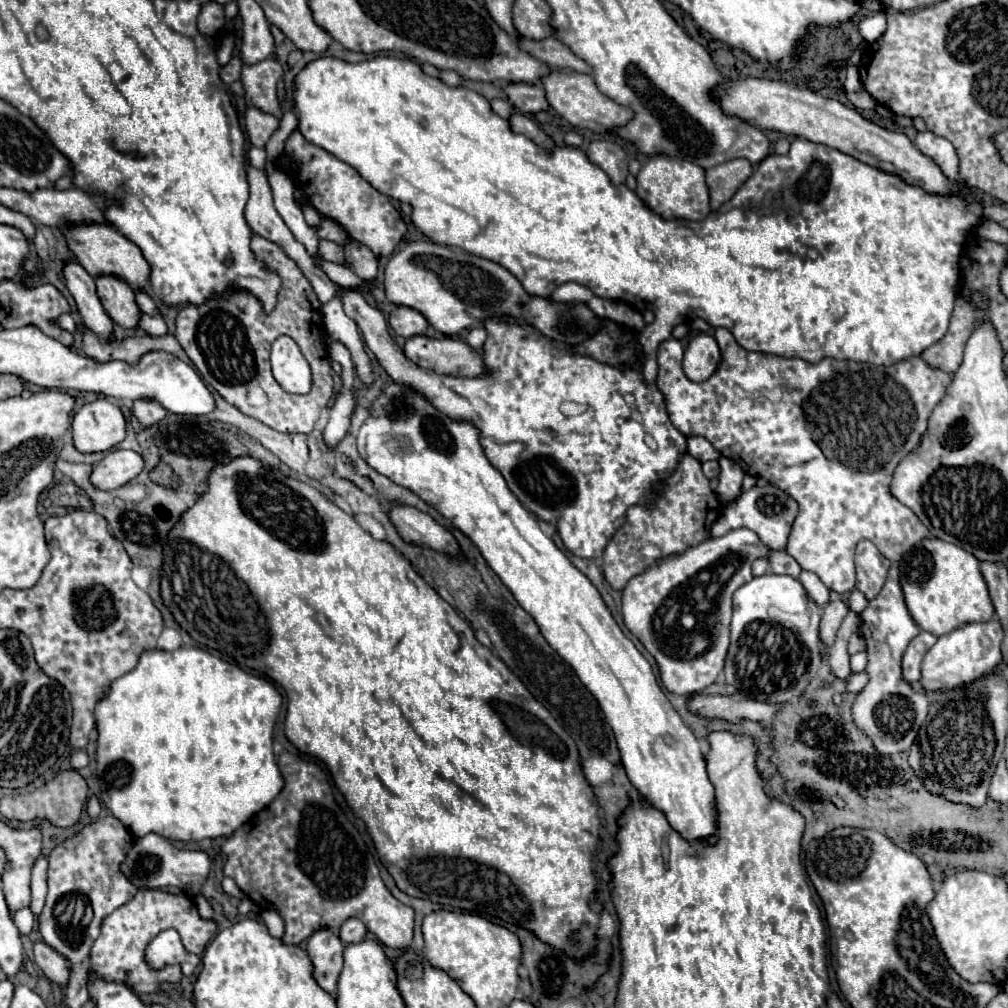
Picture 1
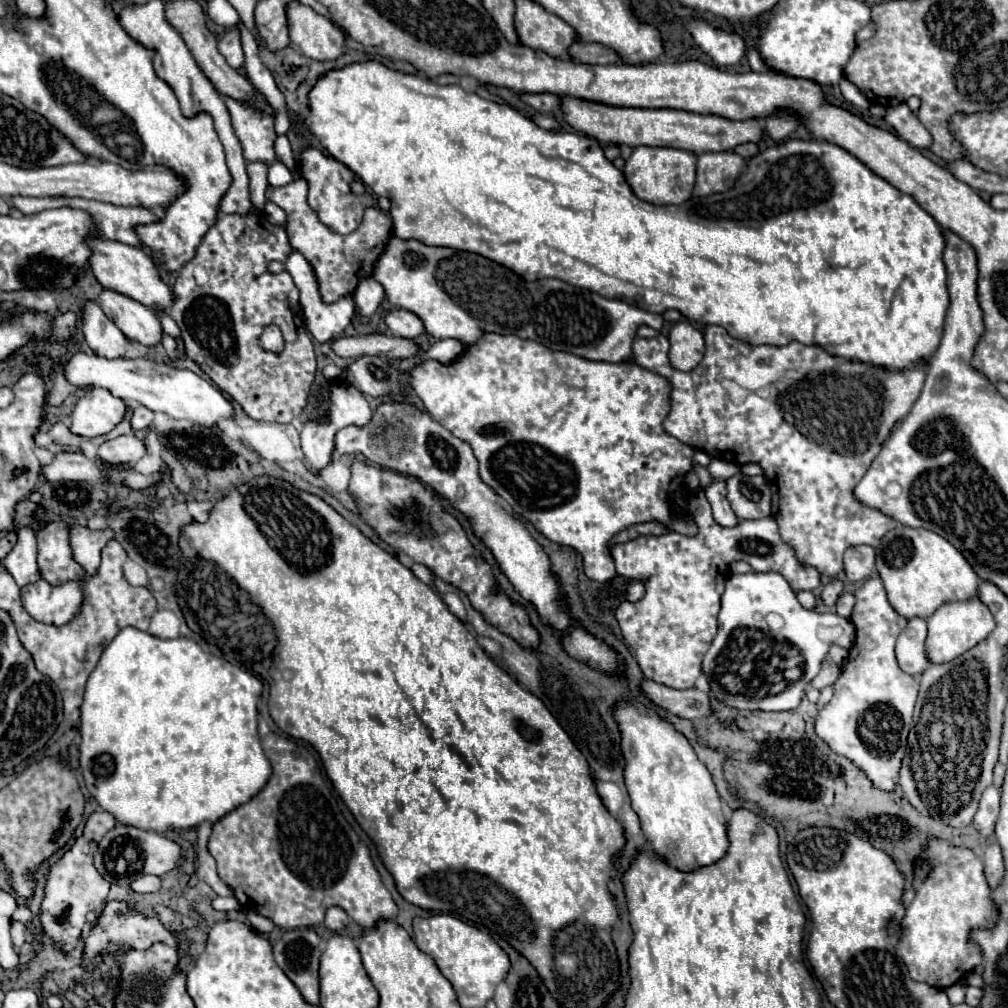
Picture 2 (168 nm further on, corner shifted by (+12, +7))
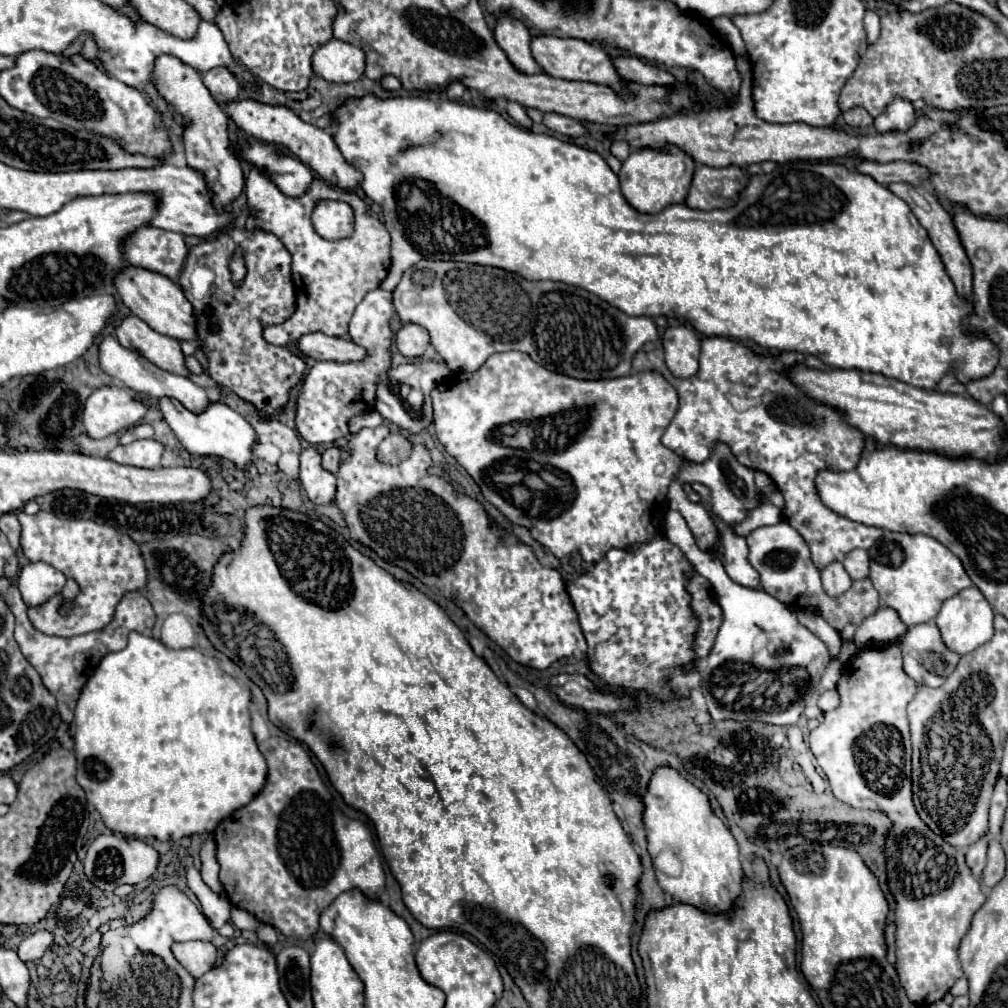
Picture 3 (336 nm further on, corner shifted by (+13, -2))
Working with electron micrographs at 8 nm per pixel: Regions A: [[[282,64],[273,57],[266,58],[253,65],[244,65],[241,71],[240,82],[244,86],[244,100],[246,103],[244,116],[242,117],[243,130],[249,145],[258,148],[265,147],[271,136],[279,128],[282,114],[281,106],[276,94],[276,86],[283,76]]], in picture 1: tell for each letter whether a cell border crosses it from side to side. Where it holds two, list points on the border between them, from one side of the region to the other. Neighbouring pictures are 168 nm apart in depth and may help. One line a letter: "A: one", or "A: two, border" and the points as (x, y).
A: two, border (246, 106), (252, 105), (265, 113), (274, 115), (279, 120)

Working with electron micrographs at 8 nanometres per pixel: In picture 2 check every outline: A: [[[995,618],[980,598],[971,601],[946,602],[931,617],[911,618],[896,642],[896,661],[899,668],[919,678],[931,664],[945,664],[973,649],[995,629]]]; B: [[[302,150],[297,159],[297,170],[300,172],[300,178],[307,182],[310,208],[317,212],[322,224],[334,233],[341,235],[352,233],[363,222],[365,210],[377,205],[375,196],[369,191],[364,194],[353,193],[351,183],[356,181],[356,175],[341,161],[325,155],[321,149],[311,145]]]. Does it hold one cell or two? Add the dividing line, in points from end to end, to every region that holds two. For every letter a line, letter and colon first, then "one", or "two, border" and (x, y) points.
A: two, border (926, 620), (927, 629), (923, 646), (927, 659), (932, 663)
B: one

